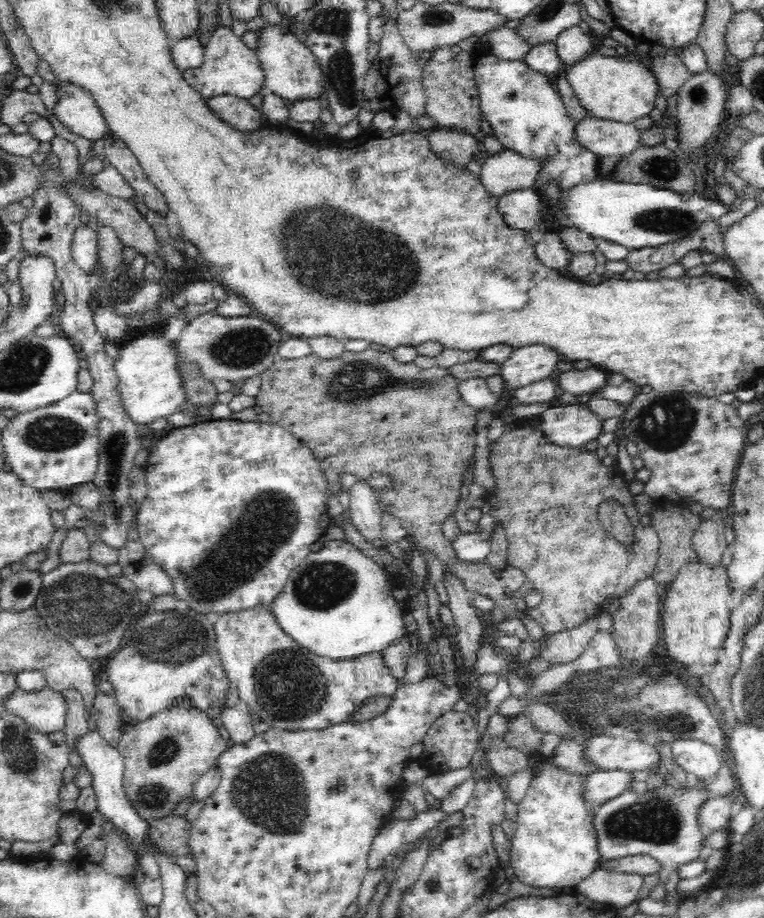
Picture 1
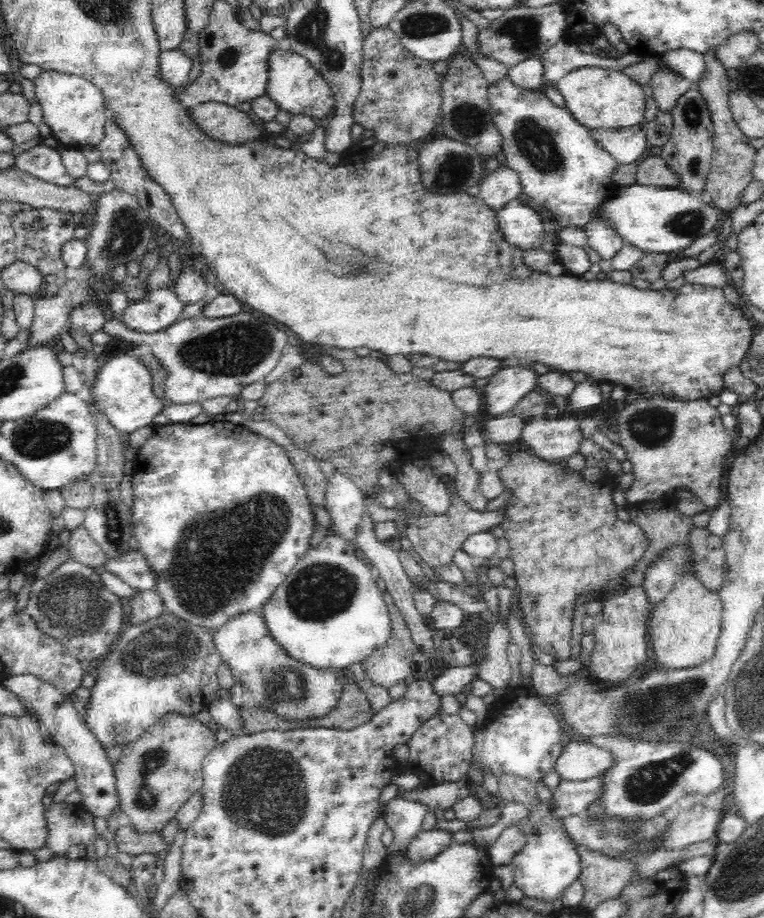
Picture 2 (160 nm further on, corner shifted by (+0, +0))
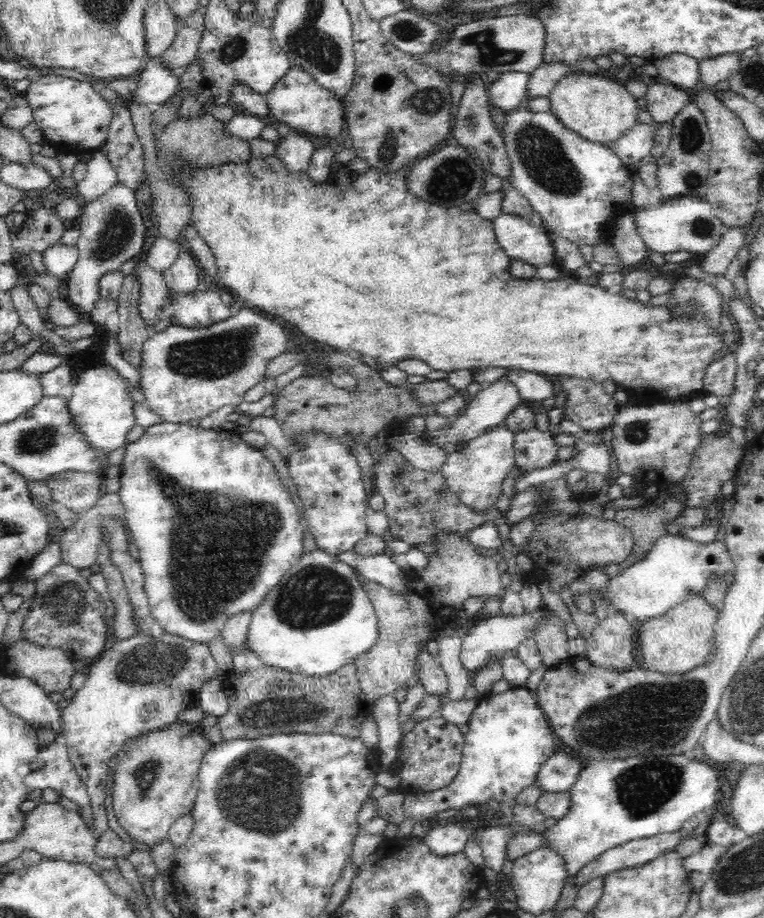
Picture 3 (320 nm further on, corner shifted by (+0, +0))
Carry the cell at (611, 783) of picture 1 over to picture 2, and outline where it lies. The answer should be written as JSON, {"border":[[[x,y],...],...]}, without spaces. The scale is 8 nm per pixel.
{"border":[[[601,777],[586,780],[564,780],[556,786],[556,801],[561,810],[568,812],[568,816],[576,816],[586,811],[594,804],[603,793]]]}

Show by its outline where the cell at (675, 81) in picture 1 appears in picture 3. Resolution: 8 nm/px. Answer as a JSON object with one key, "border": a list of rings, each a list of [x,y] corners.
{"border":[[[656,80],[648,81],[648,92],[645,96],[646,111],[653,123],[672,123],[673,119],[689,104],[694,90],[682,90]]]}

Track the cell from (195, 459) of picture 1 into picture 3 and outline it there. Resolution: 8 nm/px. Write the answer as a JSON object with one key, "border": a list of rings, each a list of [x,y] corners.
{"border":[[[166,422],[149,426],[144,434],[136,441],[124,445],[124,459],[121,463],[119,476],[120,489],[117,495],[125,506],[125,522],[130,533],[130,540],[137,547],[139,562],[145,576],[145,592],[151,608],[151,617],[154,624],[164,628],[176,637],[184,637],[186,640],[210,642],[212,638],[220,635],[232,616],[241,612],[253,612],[268,592],[275,588],[284,574],[292,569],[303,556],[302,538],[304,526],[300,524],[298,504],[290,498],[290,494],[282,488],[280,478],[274,470],[274,466],[262,456],[260,450],[248,446],[240,434],[230,434],[222,430],[204,430],[203,427],[192,427],[189,424],[176,424]]]}

